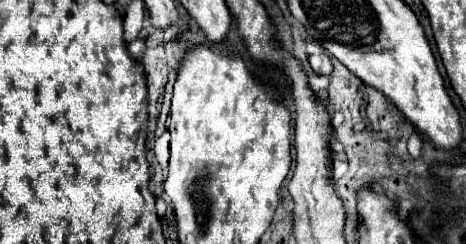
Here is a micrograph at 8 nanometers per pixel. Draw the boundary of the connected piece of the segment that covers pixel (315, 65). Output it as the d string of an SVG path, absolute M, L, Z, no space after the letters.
M313 54L313 56L309 56L309 64L311 64L311 68L313 68L315 74L329 76L333 72L333 64L331 64L331 60L329 60L327 54Z

